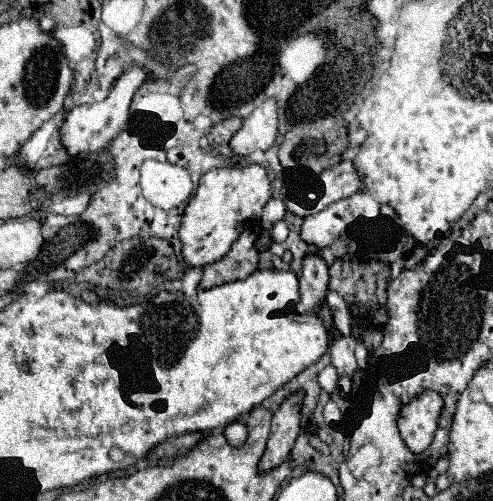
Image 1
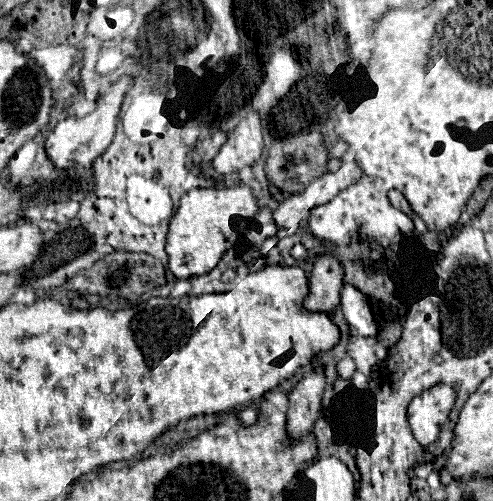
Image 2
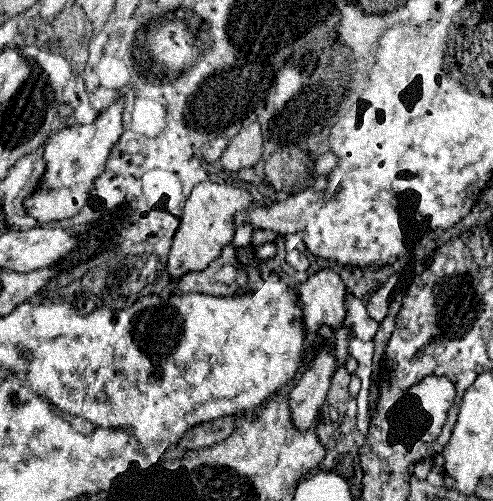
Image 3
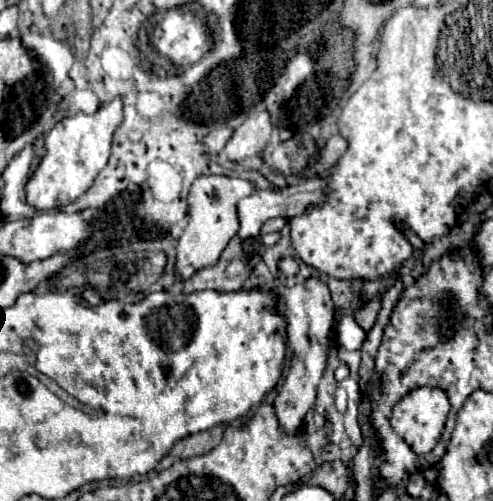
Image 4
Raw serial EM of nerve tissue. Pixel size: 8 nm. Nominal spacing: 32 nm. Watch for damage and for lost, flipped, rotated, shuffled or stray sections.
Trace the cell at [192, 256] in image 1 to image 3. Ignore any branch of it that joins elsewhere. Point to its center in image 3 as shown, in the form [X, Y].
[207, 226]

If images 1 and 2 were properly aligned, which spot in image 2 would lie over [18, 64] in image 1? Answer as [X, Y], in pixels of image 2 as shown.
[2, 79]

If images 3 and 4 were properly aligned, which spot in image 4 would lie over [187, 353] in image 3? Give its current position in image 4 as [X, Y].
[200, 347]

